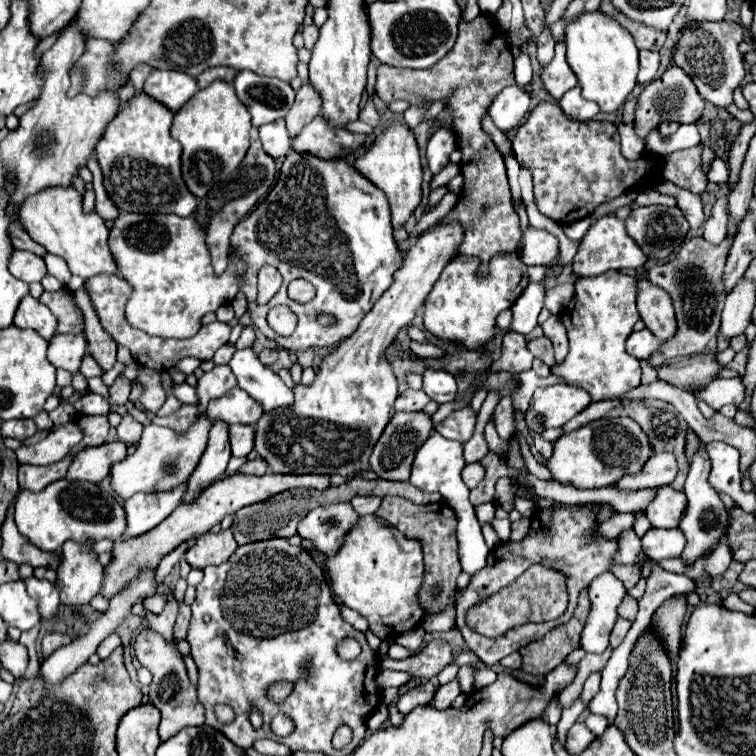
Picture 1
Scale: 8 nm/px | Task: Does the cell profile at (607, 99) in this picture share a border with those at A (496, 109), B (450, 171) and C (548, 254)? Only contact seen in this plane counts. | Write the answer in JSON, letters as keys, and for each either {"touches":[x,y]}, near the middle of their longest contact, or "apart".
{"A":"apart","B":"apart","C":"apart"}

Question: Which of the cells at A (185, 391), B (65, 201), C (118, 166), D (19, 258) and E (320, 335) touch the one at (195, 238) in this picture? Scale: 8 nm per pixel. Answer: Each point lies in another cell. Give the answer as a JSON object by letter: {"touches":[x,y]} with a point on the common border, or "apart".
{"A":"apart","B":{"touches":[111,252]},"C":{"touches":[157,213]},"D":"apart","E":{"touches":[244,264]}}

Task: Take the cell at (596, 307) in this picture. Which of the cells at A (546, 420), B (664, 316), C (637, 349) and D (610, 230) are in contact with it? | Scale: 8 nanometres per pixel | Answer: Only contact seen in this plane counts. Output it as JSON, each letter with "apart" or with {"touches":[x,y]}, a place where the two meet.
{"A":{"touches":[579,387]},"B":{"touches":[635,299]},"C":{"touches":[627,350]},"D":{"touches":[601,273]}}

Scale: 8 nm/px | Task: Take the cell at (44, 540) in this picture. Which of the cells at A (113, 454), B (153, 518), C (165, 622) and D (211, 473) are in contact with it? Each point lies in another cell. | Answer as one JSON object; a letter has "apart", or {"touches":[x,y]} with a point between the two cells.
{"A":{"touches":[81,480]},"B":{"touches":[125,520]},"C":"apart","D":"apart"}

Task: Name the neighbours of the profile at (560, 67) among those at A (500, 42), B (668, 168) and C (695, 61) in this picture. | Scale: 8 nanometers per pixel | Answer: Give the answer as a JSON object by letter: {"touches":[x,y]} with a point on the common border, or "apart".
{"A":"apart","B":"apart","C":"apart"}

